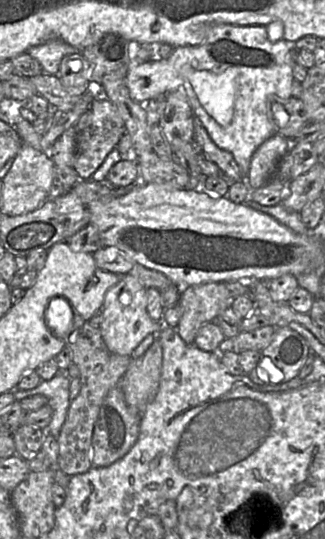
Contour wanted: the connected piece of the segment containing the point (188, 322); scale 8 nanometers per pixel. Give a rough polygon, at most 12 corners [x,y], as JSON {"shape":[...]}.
{"shape":[[224,283],[181,290],[179,336],[199,329],[231,306]]}

